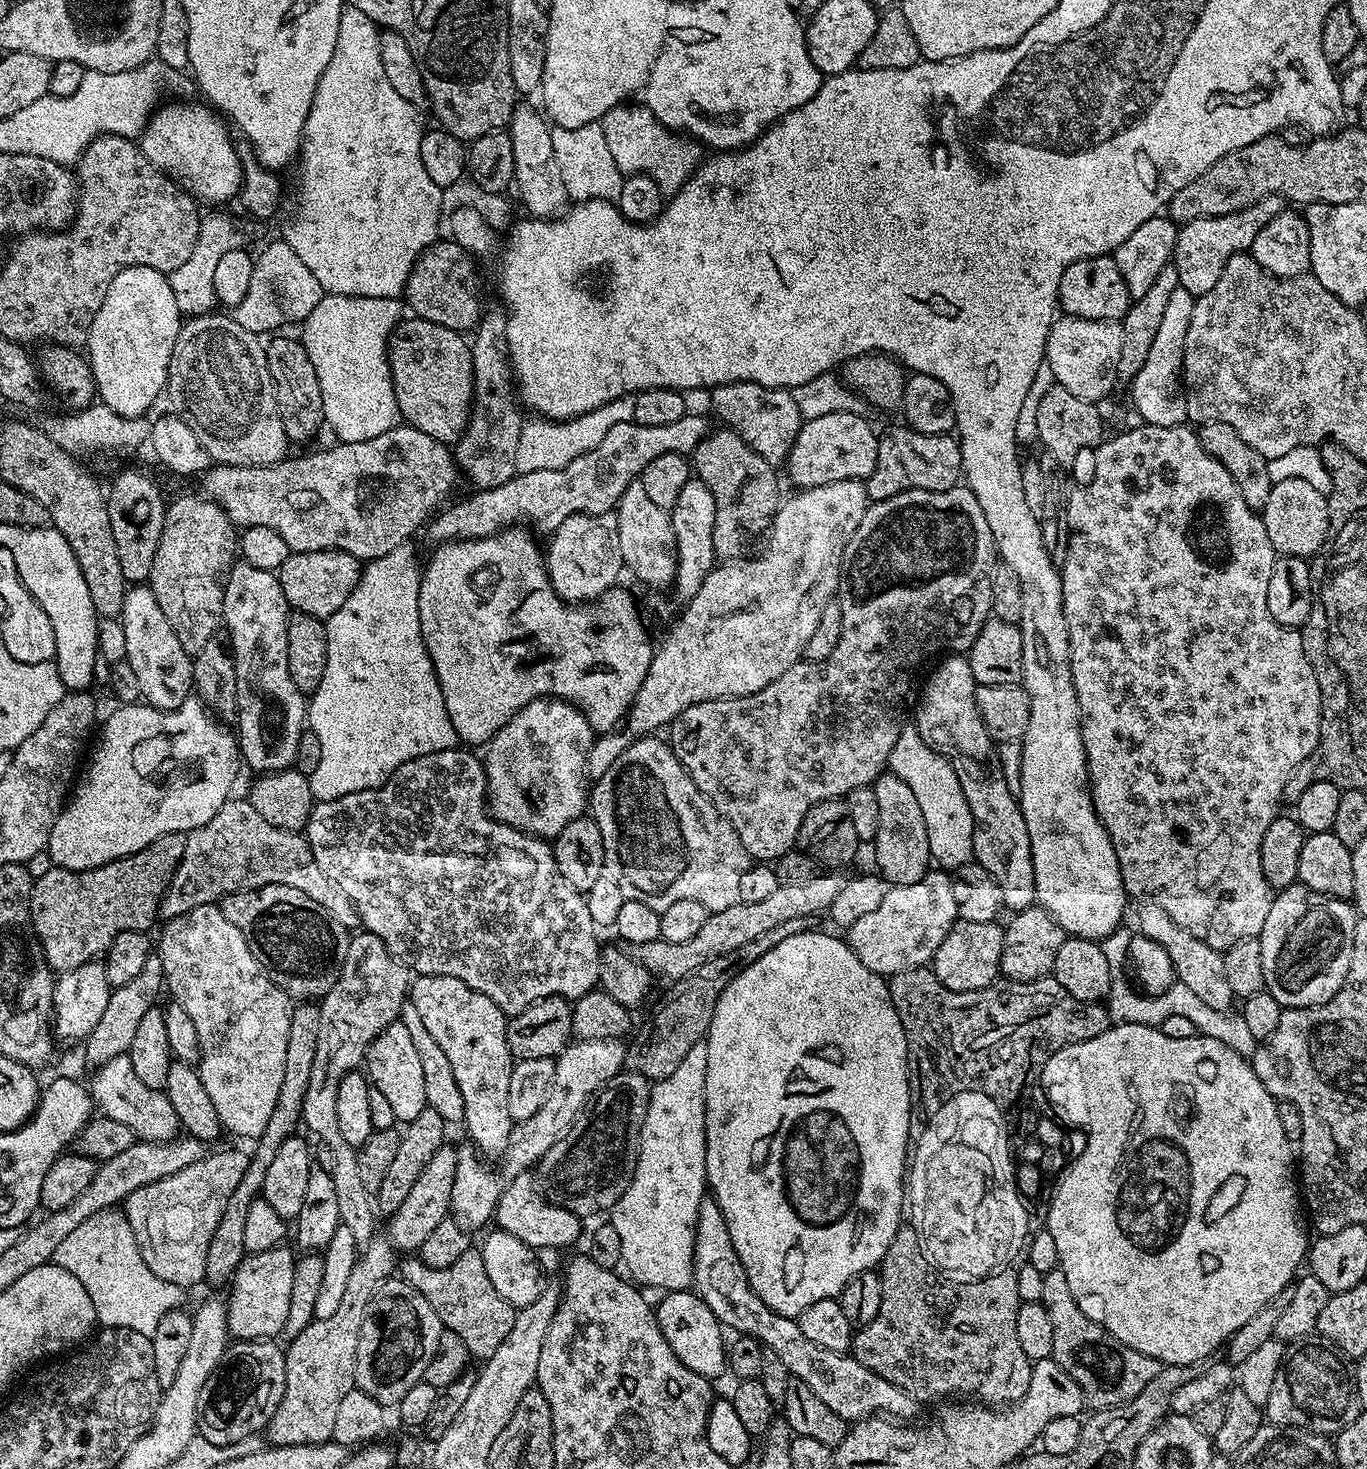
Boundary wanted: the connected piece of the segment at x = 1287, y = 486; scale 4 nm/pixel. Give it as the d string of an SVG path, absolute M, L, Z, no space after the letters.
M1302 478L1277 480L1262 509L1262 519L1276 553L1312 558L1323 549L1324 542L1328 539L1328 497L1325 493L1314 490L1310 482L1302 482Z

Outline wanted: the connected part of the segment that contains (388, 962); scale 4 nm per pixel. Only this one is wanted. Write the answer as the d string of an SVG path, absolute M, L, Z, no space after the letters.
M357 931L347 941L344 965L334 986L319 1001L318 1050L314 1050L314 1070L310 1070L310 1086L304 1099L303 1127L309 1128L319 1143L330 1146L334 1154L334 1191L338 1197L340 1223L354 1233L358 1245L370 1243L377 1235L373 1193L366 1190L358 1171L358 1149L350 1146L338 1131L338 1086L342 1078L357 1071L365 1063L368 1048L386 1026L401 1019L403 1006L410 996L410 972L392 957L386 946L372 932Z

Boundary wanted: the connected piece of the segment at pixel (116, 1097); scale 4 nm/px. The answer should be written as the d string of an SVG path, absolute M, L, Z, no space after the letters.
M128 1055L99 1065L97 1072L100 1073L93 1078L92 1084L90 1083L90 1091L95 1107L103 1115L130 1126L130 1130L135 1132L140 1140L163 1142L174 1140L181 1135L180 1119L174 1112L174 1106L170 1106L170 1098L161 1089L146 1086L146 1082L142 1082L142 1078L134 1074Z

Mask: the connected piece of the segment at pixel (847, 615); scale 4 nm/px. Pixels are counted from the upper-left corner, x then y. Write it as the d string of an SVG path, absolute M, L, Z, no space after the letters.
M957 486L950 490L938 490L937 492L908 488L905 492L896 492L885 500L877 500L869 503L866 514L862 514L862 522L858 522L858 530L854 530L854 534L850 538L850 542L846 542L846 550L842 554L840 581L836 587L836 595L834 597L834 599L840 603L840 609L842 610L842 638L838 638L838 646L834 646L834 650L830 653L830 658L826 658L825 660L801 659L800 663L790 666L790 670L786 670L786 674L782 674L782 678L774 678L774 682L770 682L770 686L766 686L766 690L758 690L758 694L735 696L729 700L707 700L706 702L698 702L694 706L682 710L682 714L678 714L678 718L672 721L670 725L670 731L672 731L672 737L670 737L672 753L678 758L678 762L682 762L682 766L690 774L690 778L698 786L698 790L702 790L704 797L723 814L726 822L730 822L730 826L734 826L734 830L738 834L742 846L746 846L748 855L753 861L774 862L782 854L793 851L793 849L797 847L796 835L800 832L802 818L806 818L806 814L815 804L823 800L839 800L847 797L848 793L853 792L856 788L869 787L869 785L888 768L888 759L894 750L894 742L898 740L898 734L906 726L906 720L904 720L904 703L907 702L908 695L912 692L912 679L915 678L916 671L918 671L927 660L933 659L932 661L935 661L941 654L967 653L974 642L974 638L978 638L978 630L982 630L982 626L990 618L992 610L992 577L994 575L992 563L997 563L997 560L998 553L996 551L996 545L992 543L992 535L990 534L990 526L986 522L986 514L982 514L982 506L978 506L978 498L966 486Z

